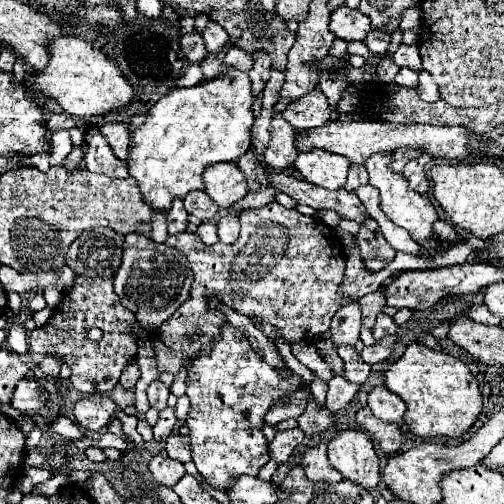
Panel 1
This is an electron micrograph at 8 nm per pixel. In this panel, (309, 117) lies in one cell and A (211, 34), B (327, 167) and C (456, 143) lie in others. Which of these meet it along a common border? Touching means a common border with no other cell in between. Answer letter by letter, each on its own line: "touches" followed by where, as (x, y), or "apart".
A: apart
B: apart
C: touches (312, 127)

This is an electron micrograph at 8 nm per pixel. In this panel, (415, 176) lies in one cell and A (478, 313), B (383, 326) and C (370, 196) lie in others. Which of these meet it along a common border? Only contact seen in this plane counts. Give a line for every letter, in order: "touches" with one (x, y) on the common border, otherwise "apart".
A: apart
B: apart
C: apart

